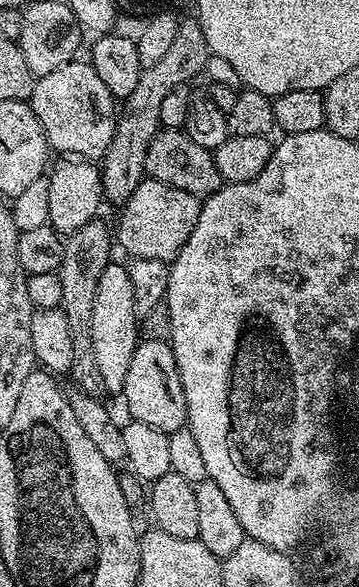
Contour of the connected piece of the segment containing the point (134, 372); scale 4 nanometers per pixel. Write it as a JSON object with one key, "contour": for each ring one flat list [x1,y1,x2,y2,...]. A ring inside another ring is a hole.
{"contour":[[139,340,136,351,132,355,132,364,128,367,128,376,124,378,121,396,126,397,126,409,129,416,140,423,148,423,148,427,156,427,160,431,171,434,186,425,186,400,184,387,180,383,180,371,176,367,176,355,169,340]]}

